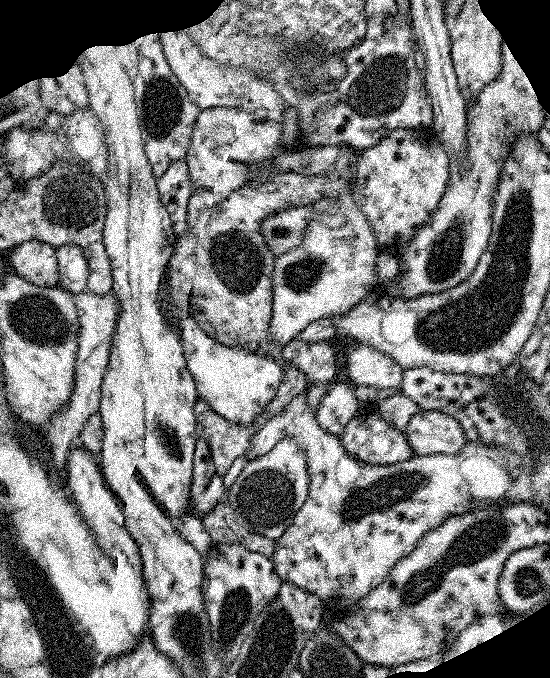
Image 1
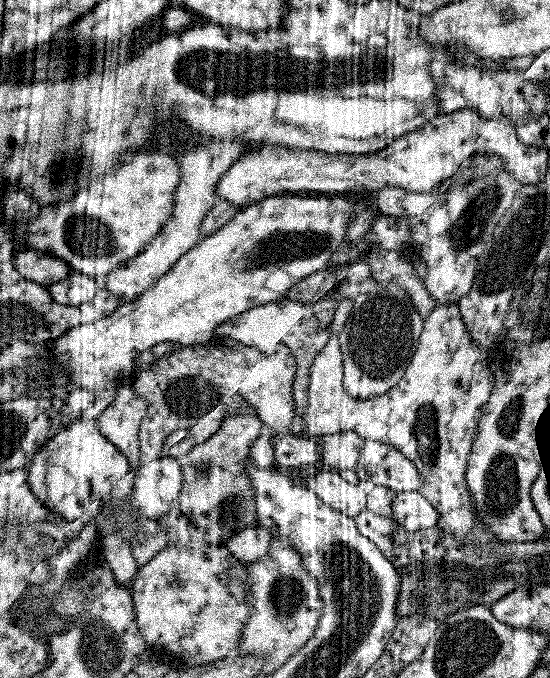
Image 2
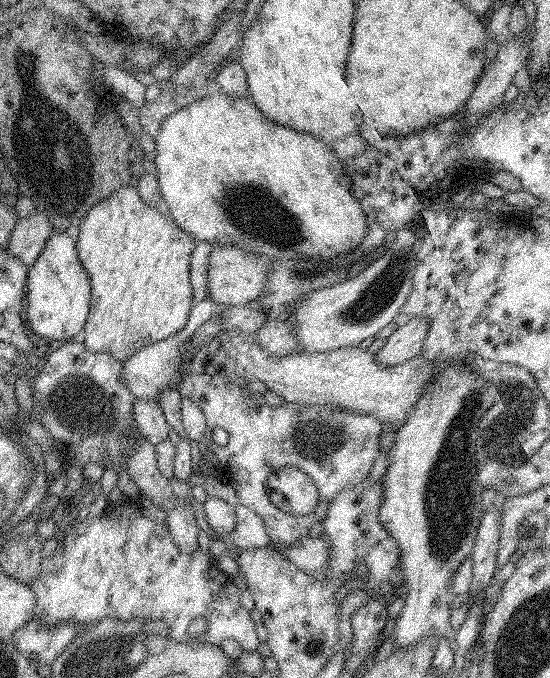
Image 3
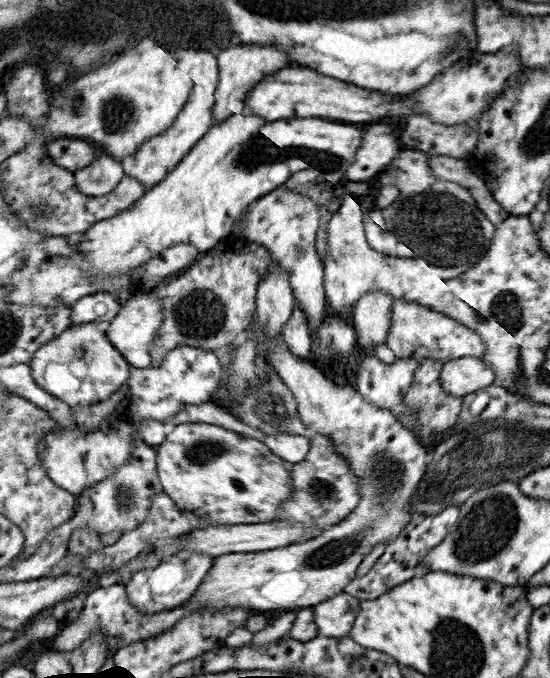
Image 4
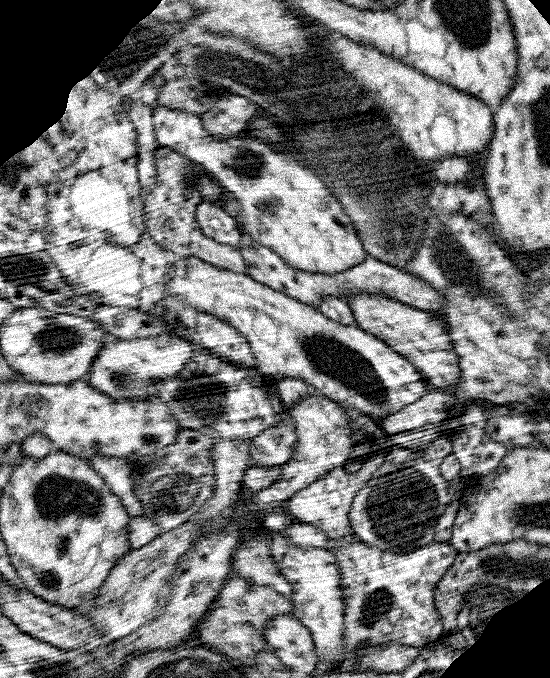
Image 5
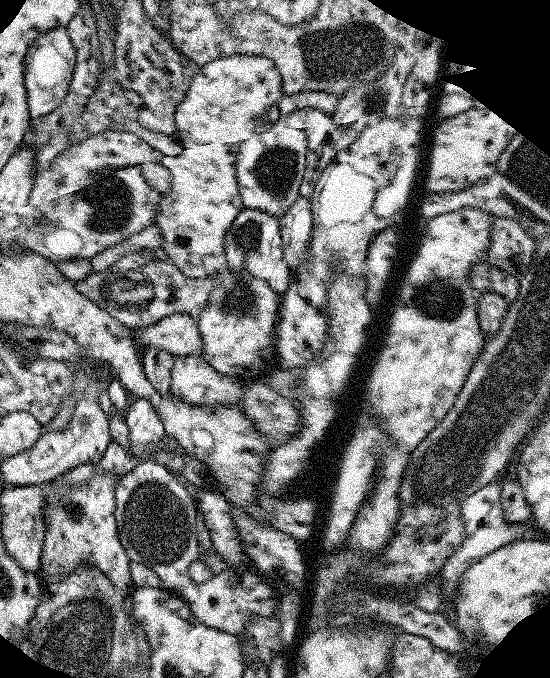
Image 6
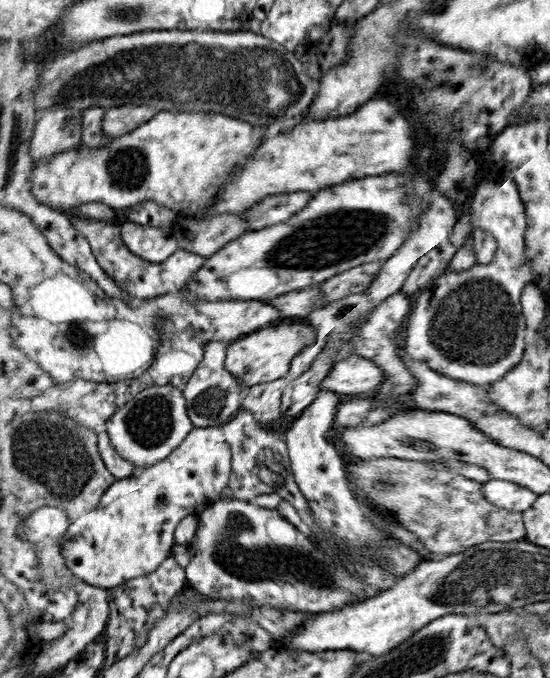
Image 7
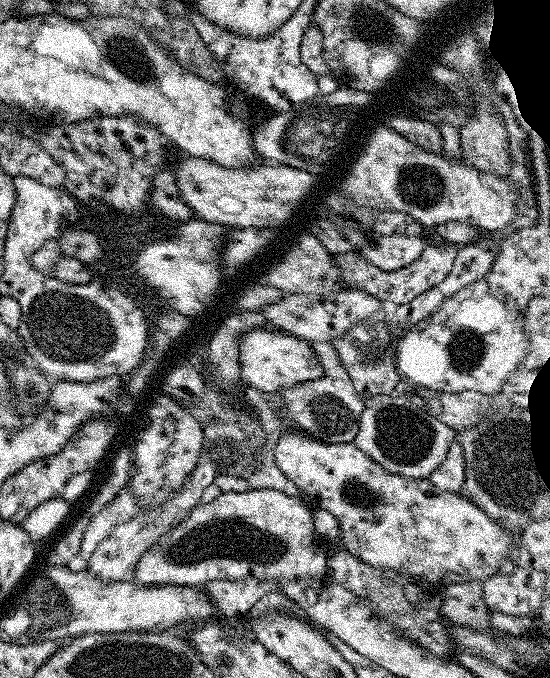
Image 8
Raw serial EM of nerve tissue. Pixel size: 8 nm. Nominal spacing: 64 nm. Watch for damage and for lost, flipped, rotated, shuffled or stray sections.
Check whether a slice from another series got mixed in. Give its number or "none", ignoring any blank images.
3

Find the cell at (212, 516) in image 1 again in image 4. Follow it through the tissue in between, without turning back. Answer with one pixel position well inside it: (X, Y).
(453, 170)

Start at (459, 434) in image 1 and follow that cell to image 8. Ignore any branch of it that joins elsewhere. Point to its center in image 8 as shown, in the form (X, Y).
(41, 524)

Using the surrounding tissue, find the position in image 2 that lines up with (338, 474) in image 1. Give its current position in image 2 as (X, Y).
(396, 426)

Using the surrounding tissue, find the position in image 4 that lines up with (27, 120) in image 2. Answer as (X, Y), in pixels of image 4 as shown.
(67, 9)

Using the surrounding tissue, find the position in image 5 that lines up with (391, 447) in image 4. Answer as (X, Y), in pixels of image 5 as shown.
(189, 601)

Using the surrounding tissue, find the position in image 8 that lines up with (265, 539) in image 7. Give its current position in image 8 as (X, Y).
(243, 520)

